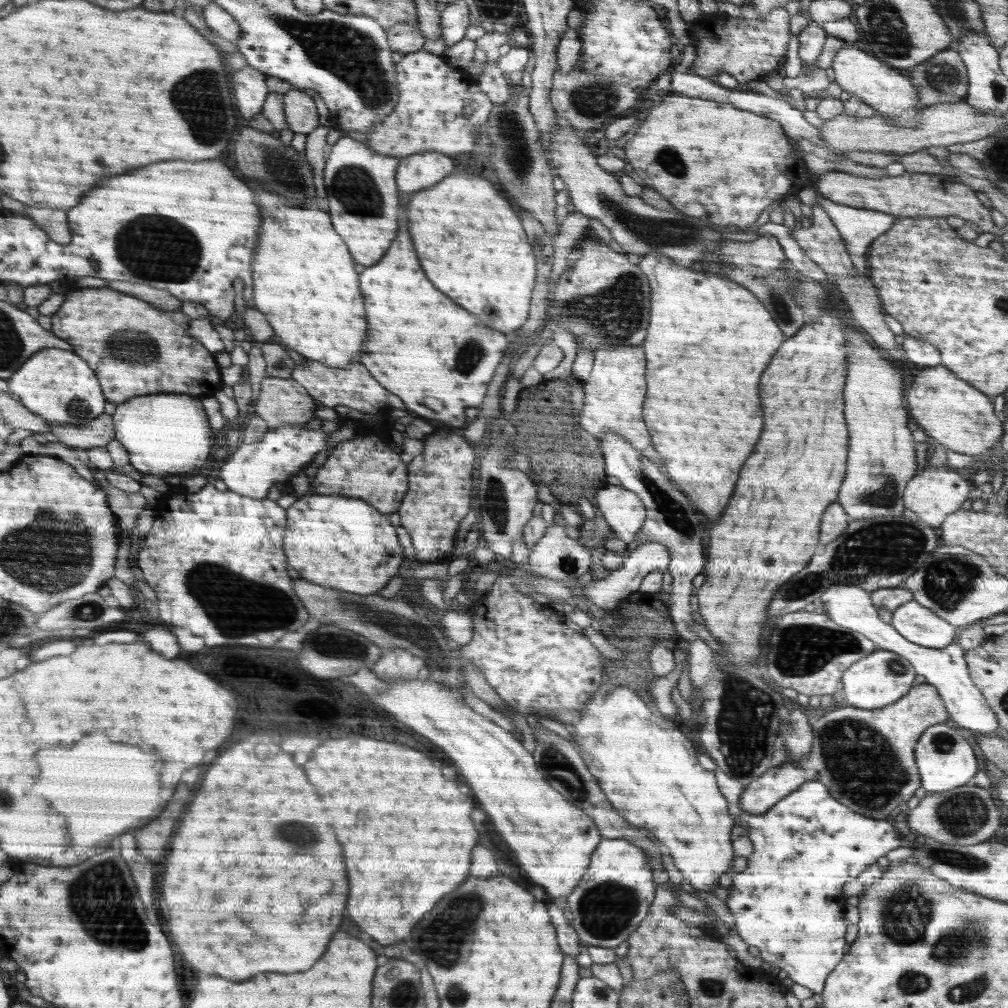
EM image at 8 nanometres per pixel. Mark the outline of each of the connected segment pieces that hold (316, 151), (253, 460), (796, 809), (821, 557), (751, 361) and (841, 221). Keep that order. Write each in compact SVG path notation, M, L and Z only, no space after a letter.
M318 125L316 129L307 134L305 145L305 157L314 170L314 184L316 187L317 198L326 197L326 190L322 174L327 158L329 145L327 143L329 127Z
M282 424L276 430L268 430L262 440L241 445L231 458L222 463L220 476L228 490L250 498L267 498L268 490L275 484L290 488L292 478L300 471L304 472L318 452L328 450L329 435L321 429L308 429L305 425Z
M806 782L804 786L794 790L794 794L790 793L788 797L782 798L782 802L778 801L778 806L774 805L774 810L768 810L765 814L747 814L742 812L739 818L738 824L742 827L748 828L748 838L754 845L754 852L747 858L746 869L740 872L730 870L729 878L727 879L727 888L729 889L729 897L726 900L726 904L734 916L734 922L736 930L740 935L740 938L746 942L747 946L756 947L759 951L759 957L762 961L766 961L774 966L778 966L780 969L784 969L795 983L810 988L812 992L818 994L825 988L825 981L832 974L834 968L840 965L840 954L842 959L844 957L844 948L846 948L846 942L844 942L844 932L846 932L846 922L844 922L844 904L842 902L836 902L840 900L840 892L844 888L844 884L848 882L848 878L856 878L858 874L864 872L870 865L876 864L878 858L886 856L886 853L894 848L900 846L900 836L896 834L896 830L890 826L888 820L874 820L874 818L866 818L862 814L856 814L849 808L844 806L845 803L834 800L828 792L828 788L825 784L820 782Z
M904 515L853 519L836 541L825 544L818 554L814 554L813 560L798 573L794 582L778 590L778 598L768 605L770 616L802 610L810 602L818 600L829 586L842 582L871 592L903 586L909 577L927 563L936 544L938 542L932 528L926 528L920 520L908 520Z
M650 253L642 257L642 260L638 262L638 267L645 272L649 279L650 300L652 300L650 302L650 308L652 308L652 312L650 312L650 338L646 338L646 342L642 342L646 362L648 362L648 366L646 366L646 382L648 382L646 394L648 396L644 399L643 420L648 432L654 434L654 448L666 456L666 470L668 470L670 478L678 482L678 488L692 498L692 502L696 504L698 510L702 510L710 520L716 520L720 516L720 512L726 508L728 498L732 496L734 484L738 480L738 472L740 472L744 460L750 456L754 444L758 442L760 430L762 430L762 410L760 410L760 400L758 400L760 374L764 372L764 368L768 366L770 358L780 348L780 344L784 344L788 340L788 336L784 336L784 332L772 320L772 314L764 308L764 304L758 300L758 297L752 292L748 292L747 287L742 286L741 283L714 273L677 266L672 259L662 254Z
M811 187L802 188L799 190L797 196L801 204L808 205L808 207L818 204L826 211L826 214L830 216L830 219L834 222L834 226L837 227L837 230L841 234L841 240L848 249L848 254L850 254L850 258L852 258L853 266L858 270L858 276L864 276L864 274L866 274L866 258L864 258L864 254L868 252L872 241L888 231L894 225L897 218L894 217L893 214L879 212L878 210L853 208L852 206L831 202L823 197L818 198L816 195L813 195Z

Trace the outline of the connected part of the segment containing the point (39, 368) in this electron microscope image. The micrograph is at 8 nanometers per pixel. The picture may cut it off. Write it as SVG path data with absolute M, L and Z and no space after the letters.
M49 348L42 350L42 354L34 354L8 383L32 412L58 424L84 426L106 413L109 401L101 379L90 364L70 350Z

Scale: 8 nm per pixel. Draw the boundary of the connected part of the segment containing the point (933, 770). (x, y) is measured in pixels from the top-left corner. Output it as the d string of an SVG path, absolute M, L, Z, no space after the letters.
M940 723L925 730L915 750L921 768L922 788L928 792L944 792L971 783L978 772L978 760L968 738L953 724Z

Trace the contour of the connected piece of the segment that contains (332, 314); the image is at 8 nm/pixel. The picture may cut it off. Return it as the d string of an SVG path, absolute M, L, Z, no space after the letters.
M246 178L246 182L250 182L250 186L254 186L254 190L258 190L258 202L262 202L262 246L258 246L258 262L254 262L254 306L260 312L264 312L266 320L272 331L277 338L282 340L283 346L288 346L292 350L299 352L304 358L312 359L326 366L334 367L337 369L346 369L351 362L360 360L360 352L364 353L365 350L360 350L362 346L362 338L364 338L364 330L366 330L366 318L364 318L364 306L362 306L362 296L358 290L358 274L354 272L354 262L348 254L348 246L346 242L336 232L333 224L330 224L330 216L328 212L324 214L322 210L318 210L316 200L306 200L302 204L290 206L284 198L280 198L278 194L266 190L264 186L260 186L258 182L252 182Z

